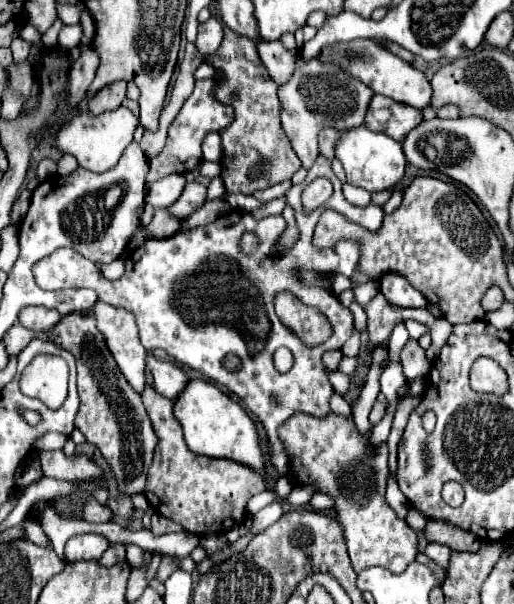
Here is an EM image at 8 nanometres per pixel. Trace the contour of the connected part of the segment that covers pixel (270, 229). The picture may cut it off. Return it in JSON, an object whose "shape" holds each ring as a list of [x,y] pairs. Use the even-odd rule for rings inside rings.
{"shape":[[[321,154],[311,166],[305,182],[299,186],[291,186],[285,197],[287,203],[295,210],[299,238],[293,244],[293,248],[287,248],[279,254],[273,252],[277,246],[277,238],[287,228],[283,216],[269,216],[257,222],[249,212],[233,210],[203,228],[181,232],[175,234],[173,238],[145,242],[145,246],[137,250],[135,256],[127,258],[127,272],[117,282],[109,282],[103,276],[99,276],[97,266],[71,248],[59,248],[57,252],[39,260],[33,266],[39,288],[97,290],[99,300],[111,306],[125,308],[135,316],[141,344],[145,346],[147,352],[155,348],[163,348],[177,362],[187,364],[193,370],[199,370],[207,378],[229,388],[229,392],[237,394],[247,404],[247,408],[263,422],[269,436],[273,466],[277,468],[279,476],[285,476],[289,468],[287,452],[283,450],[283,442],[279,438],[279,426],[295,412],[307,412],[315,418],[325,418],[331,412],[329,398],[333,394],[333,386],[327,378],[327,370],[323,366],[321,356],[329,350],[341,350],[341,346],[353,334],[351,310],[345,308],[337,296],[325,292],[323,288],[301,284],[293,276],[293,270],[311,270],[317,274],[341,272],[343,276],[349,278],[353,276],[361,256],[359,242],[339,240],[335,246],[321,248],[321,250],[311,244],[313,230],[325,208],[333,208],[345,218],[363,218],[363,228],[367,228],[369,232],[379,230],[383,222],[381,206],[371,204],[361,208],[345,200],[341,182],[331,170],[331,160],[327,160]],[[319,176],[329,178],[333,182],[335,192],[325,206],[321,206],[319,210],[307,216],[303,214],[303,206],[301,206],[301,192],[307,184],[311,184]],[[247,230],[259,234],[261,238],[259,250],[253,256],[243,256],[239,252],[239,238]],[[277,292],[291,292],[303,304],[317,306],[333,324],[333,336],[317,348],[307,348],[295,334],[291,334],[277,320],[273,310],[273,298]],[[279,346],[287,346],[295,356],[293,368],[285,374],[279,374],[273,366],[273,352]],[[231,354],[241,360],[239,370],[227,370],[223,366],[225,356]]]}

